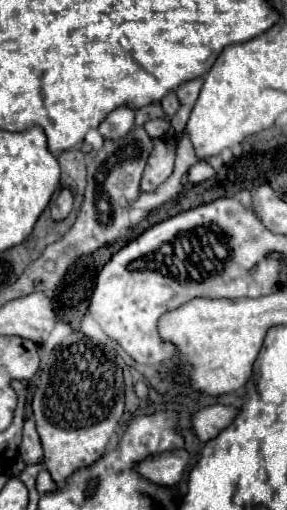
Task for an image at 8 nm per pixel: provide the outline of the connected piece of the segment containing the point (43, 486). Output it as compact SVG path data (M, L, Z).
M41 469L39 475L37 475L37 491L39 491L39 493L49 493L49 491L53 491L53 489L57 489L55 481L51 479L51 475L49 475L45 469Z

